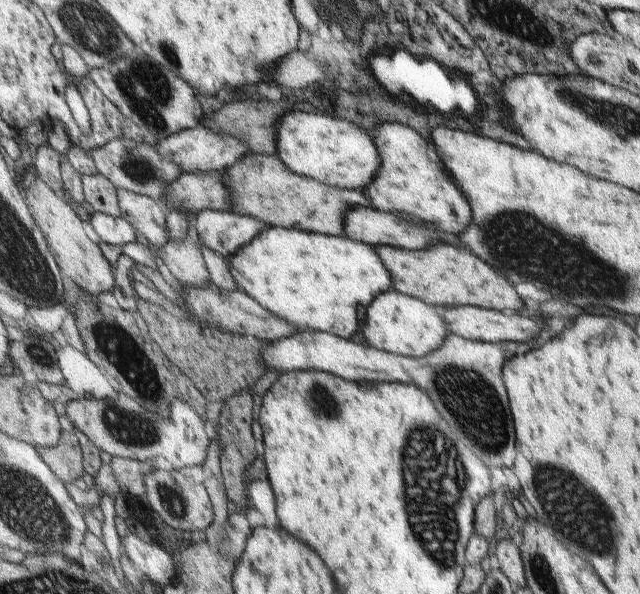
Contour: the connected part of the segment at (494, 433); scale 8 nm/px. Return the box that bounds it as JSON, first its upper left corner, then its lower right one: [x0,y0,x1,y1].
[261,329,543,468]

